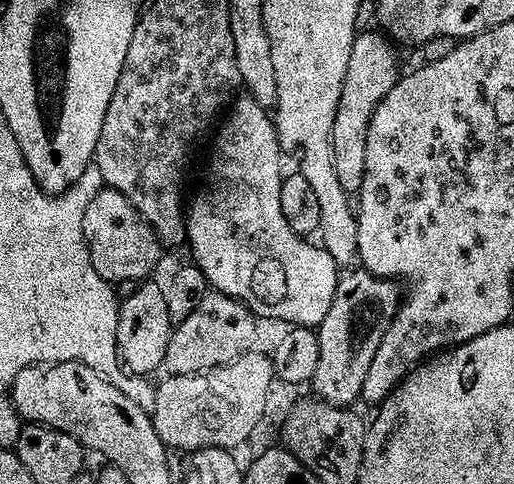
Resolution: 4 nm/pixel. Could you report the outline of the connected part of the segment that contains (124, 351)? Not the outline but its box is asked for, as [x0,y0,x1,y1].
[118,284,174,376]

